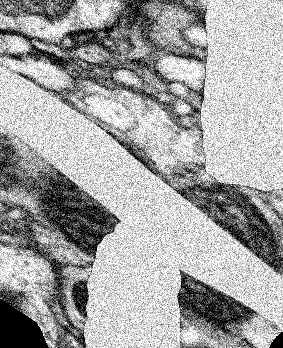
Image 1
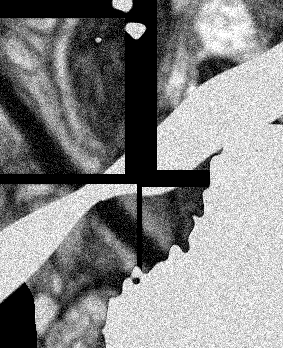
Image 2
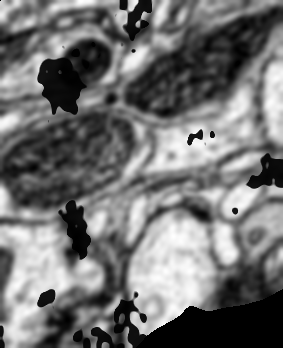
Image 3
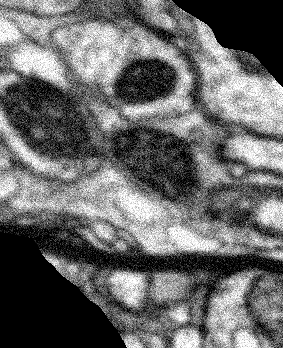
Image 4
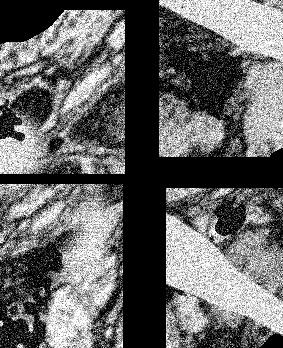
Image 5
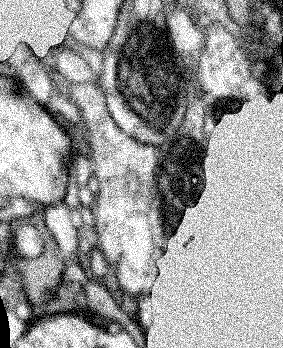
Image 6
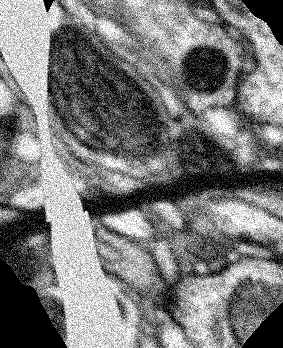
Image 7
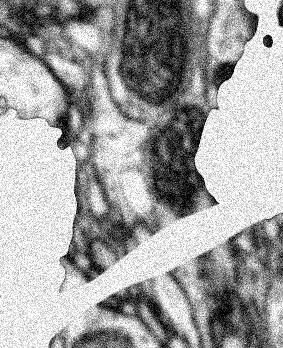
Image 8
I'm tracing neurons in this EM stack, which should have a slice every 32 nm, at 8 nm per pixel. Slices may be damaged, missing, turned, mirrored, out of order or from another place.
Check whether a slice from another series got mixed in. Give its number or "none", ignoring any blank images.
none

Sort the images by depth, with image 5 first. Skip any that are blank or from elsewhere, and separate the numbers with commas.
5, 3, 7, 8, 1, 6, 2, 4

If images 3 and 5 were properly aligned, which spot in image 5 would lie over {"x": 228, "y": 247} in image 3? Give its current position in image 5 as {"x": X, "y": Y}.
{"x": 197, "y": 315}

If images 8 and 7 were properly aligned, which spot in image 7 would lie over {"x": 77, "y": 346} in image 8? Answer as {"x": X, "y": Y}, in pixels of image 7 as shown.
{"x": 228, "y": 319}

